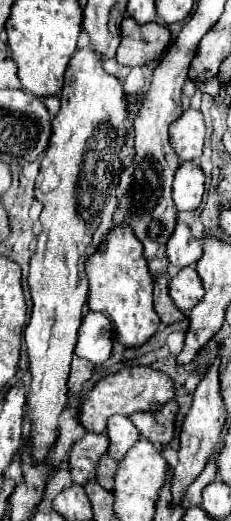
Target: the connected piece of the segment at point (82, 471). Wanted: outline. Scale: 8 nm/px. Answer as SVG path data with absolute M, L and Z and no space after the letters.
M87 431L79 441L73 443L69 453L69 469L73 483L87 483L95 479L95 465L101 455L107 453L109 439L105 433L91 433Z

